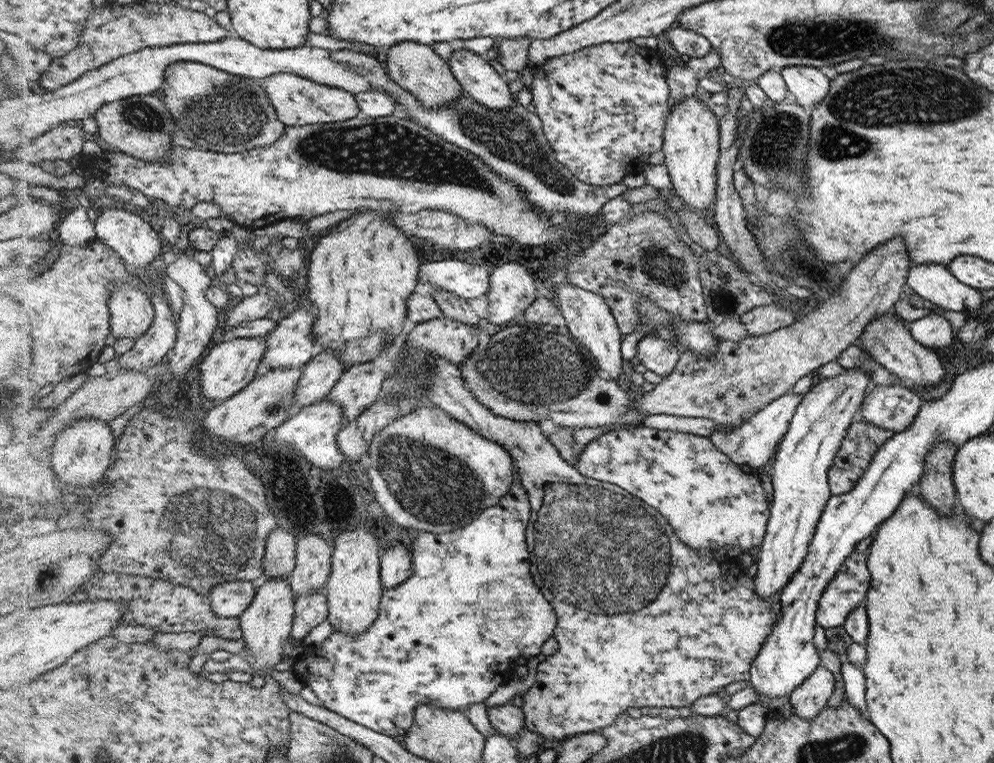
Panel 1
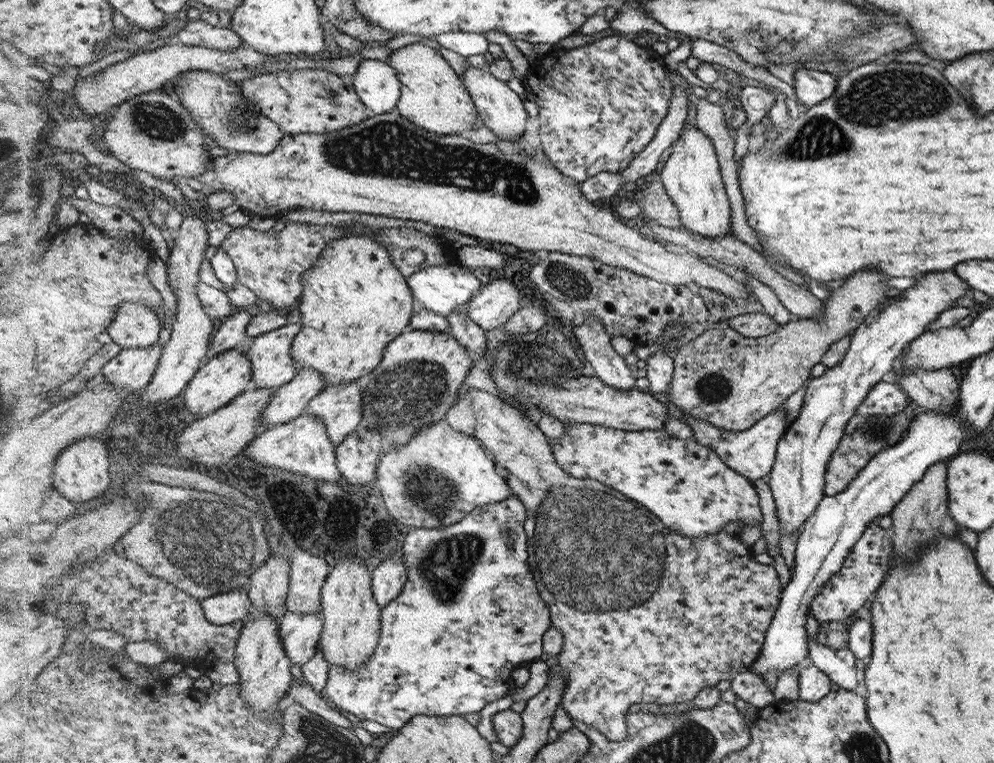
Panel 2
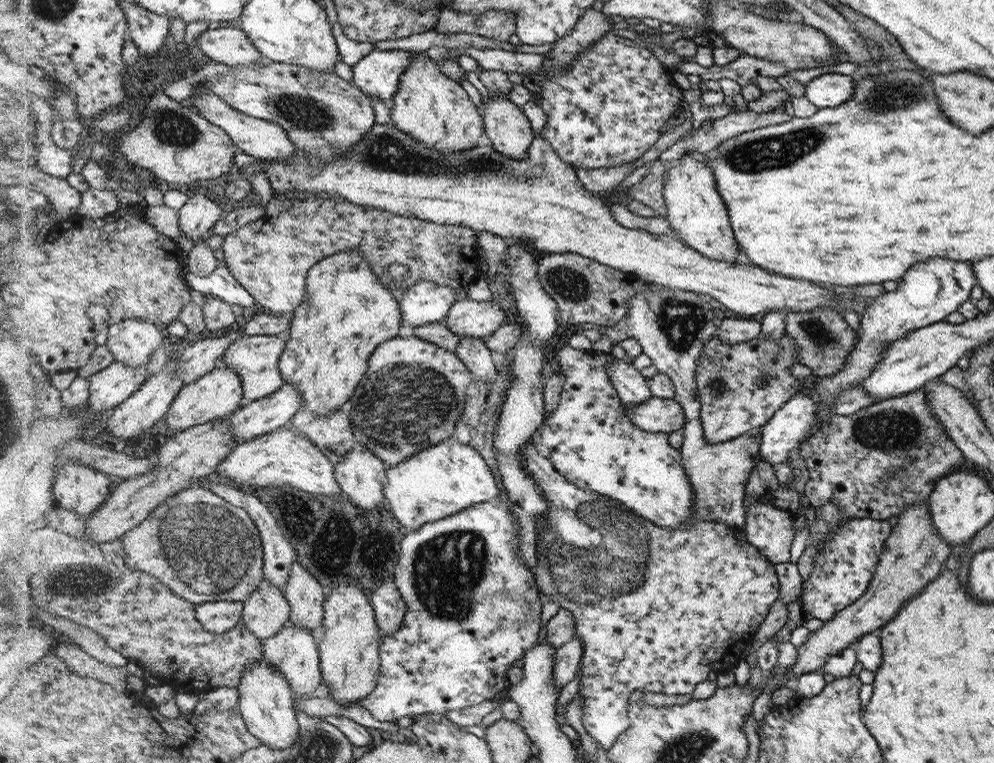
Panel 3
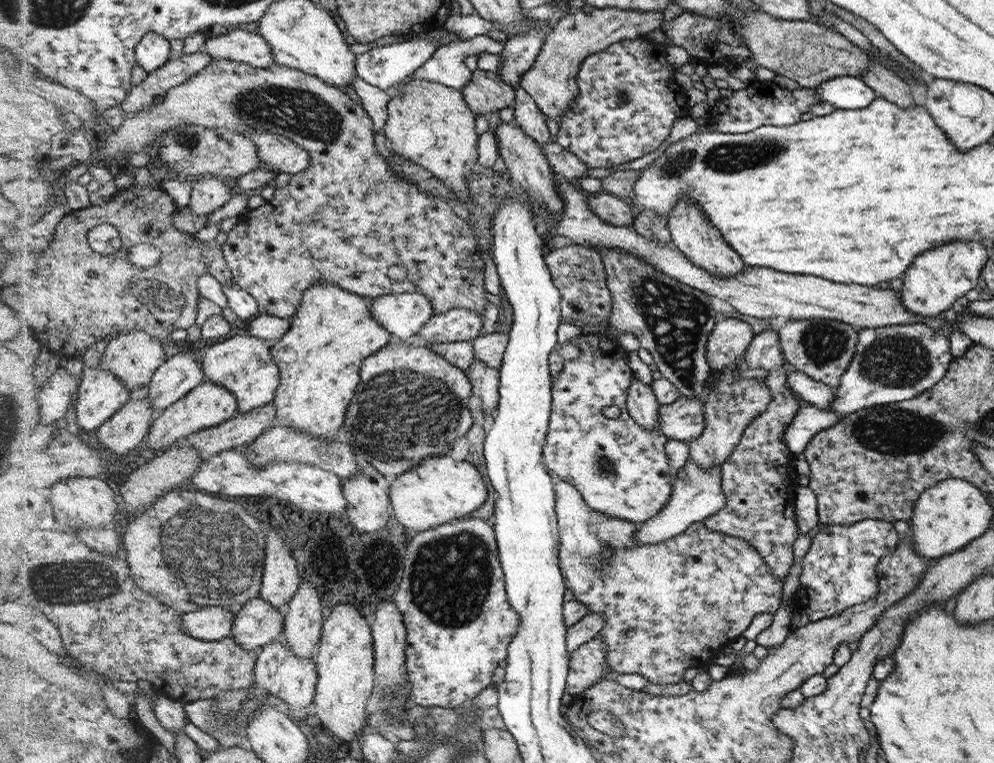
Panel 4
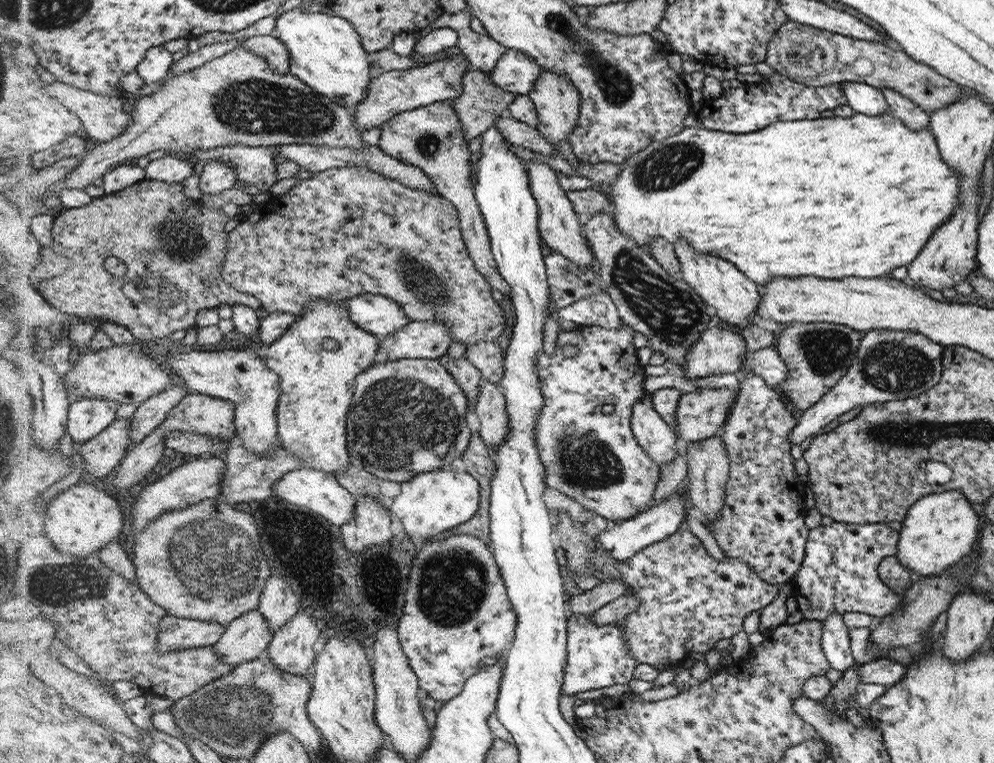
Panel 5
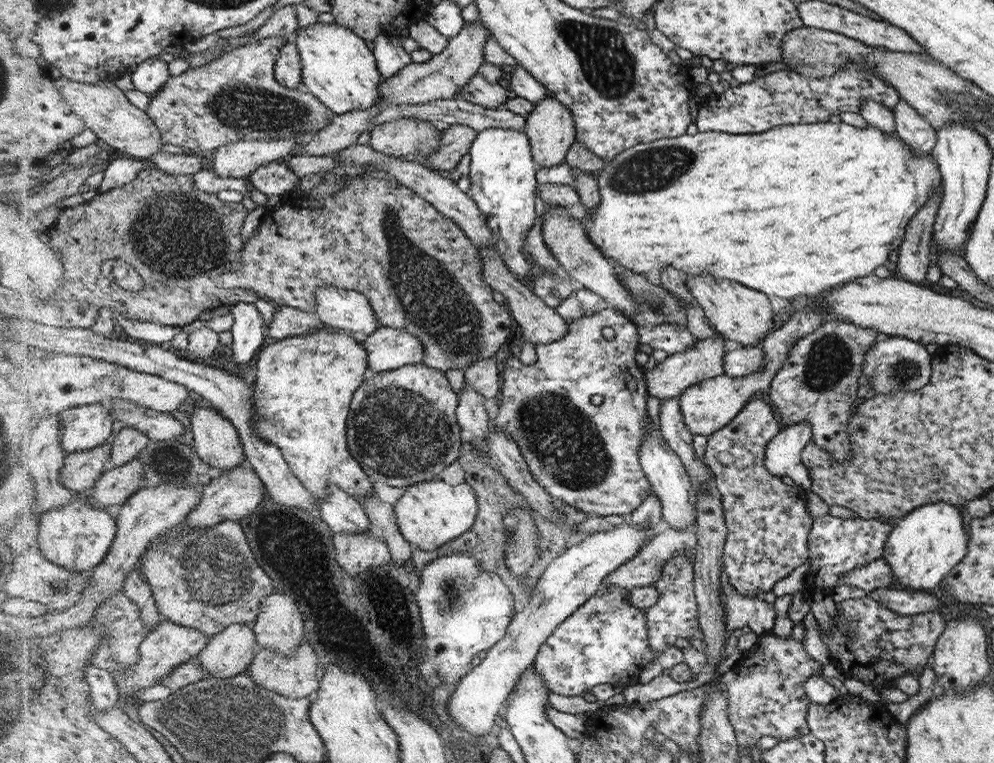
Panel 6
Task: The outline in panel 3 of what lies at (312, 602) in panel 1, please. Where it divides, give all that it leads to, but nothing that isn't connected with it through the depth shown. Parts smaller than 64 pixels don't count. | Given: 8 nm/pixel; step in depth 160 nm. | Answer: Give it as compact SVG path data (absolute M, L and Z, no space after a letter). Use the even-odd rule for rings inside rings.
M291 621L276 636L267 638L265 643L266 660L287 678L293 690L294 699L314 696L319 684L322 683L323 676L319 663L319 645L314 641L311 632Z

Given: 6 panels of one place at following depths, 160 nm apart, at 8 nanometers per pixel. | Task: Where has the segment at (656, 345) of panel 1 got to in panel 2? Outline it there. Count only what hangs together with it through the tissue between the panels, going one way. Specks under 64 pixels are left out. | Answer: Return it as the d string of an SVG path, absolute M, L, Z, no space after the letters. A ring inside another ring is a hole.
M656 352L647 360L645 368L648 371L646 378L650 381L648 390L655 396L662 397L672 388L672 380L675 378L675 358L666 352Z

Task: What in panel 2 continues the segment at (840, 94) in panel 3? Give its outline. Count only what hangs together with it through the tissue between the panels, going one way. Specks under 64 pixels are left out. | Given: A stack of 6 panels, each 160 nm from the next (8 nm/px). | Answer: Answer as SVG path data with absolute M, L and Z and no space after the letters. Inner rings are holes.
M802 67L794 73L793 77L793 89L797 100L801 100L809 107L814 107L830 98L836 90L837 78L826 71Z

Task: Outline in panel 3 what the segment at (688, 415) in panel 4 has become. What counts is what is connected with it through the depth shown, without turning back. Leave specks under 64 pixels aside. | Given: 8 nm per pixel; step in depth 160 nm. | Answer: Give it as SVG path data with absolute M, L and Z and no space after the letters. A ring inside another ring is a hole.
M662 397L649 399L638 406L626 405L626 417L632 424L646 432L670 434L682 431L684 423L688 423L688 418L678 401Z

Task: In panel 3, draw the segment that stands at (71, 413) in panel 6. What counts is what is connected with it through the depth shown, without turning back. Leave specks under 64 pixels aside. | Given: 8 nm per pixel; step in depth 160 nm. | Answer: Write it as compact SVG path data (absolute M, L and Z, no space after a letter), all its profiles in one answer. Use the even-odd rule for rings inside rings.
M116 361L89 379L92 382L92 397L86 408L100 415L119 408L144 387L148 381L148 366L132 368L124 362Z

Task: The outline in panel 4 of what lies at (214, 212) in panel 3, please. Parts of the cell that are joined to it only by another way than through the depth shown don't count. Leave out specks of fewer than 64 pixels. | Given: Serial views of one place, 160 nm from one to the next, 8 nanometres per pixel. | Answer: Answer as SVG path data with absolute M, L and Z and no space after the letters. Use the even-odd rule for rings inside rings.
M205 176L195 184L190 208L198 216L211 215L232 200L232 185L226 185L222 178Z

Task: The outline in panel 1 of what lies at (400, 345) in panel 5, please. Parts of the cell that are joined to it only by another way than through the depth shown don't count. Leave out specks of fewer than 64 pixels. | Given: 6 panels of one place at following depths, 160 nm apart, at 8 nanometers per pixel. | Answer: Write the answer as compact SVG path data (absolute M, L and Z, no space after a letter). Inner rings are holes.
M516 262L497 266L491 273L489 312L484 322L491 326L521 319L523 312L536 298L536 284L528 270Z

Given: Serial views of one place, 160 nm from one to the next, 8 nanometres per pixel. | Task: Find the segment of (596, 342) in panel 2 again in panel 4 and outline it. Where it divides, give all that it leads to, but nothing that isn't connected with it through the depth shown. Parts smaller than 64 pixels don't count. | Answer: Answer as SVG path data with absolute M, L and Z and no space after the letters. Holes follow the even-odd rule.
M638 378L632 380L627 394L627 412L634 422L651 431L659 430L660 405L655 391Z

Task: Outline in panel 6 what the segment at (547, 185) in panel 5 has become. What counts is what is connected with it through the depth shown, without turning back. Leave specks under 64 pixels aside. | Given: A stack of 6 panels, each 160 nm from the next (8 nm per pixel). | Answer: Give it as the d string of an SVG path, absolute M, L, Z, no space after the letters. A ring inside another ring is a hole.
M548 205L546 207L550 208L550 212L544 214L542 236L545 245L562 267L561 270L575 280L577 286L599 294L605 300L606 306L616 309L624 316L635 313L637 311L635 300L631 299L619 281L615 265L592 242L583 224L577 218L572 217L563 206Z

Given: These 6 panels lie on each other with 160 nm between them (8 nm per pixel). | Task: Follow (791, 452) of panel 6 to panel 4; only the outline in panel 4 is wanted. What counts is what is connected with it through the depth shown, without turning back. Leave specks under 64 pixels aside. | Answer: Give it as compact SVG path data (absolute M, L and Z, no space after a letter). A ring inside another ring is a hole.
M924 323L860 329L860 356L854 357L847 372L844 373L839 387L836 388L836 398L830 403L828 411L848 416L864 408L901 404L904 400L910 400L940 383L948 371L952 358L949 336L942 329L932 328Z

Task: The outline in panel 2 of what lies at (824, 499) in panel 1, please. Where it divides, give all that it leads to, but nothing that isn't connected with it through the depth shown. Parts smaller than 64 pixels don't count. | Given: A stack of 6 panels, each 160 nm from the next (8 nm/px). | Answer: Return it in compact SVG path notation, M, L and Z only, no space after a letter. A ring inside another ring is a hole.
M954 270L922 273L912 288L903 290L902 295L887 297L885 302L879 304L865 318L865 322L852 334L851 346L840 364L837 364L835 368L830 368L822 377L809 380L804 388L804 402L800 408L800 414L796 420L788 424L783 437L778 441L775 463L771 474L767 477L767 483L772 490L776 504L780 533L799 536L805 522L817 510L825 495L824 475L828 470L831 456L839 448L839 443L846 435L846 428L852 418L856 416L856 409L860 408L872 388L882 382L882 377L886 373L893 370L896 358L901 356L916 337L925 333L927 326L936 320L941 312L952 307L954 300L971 293L972 288Z

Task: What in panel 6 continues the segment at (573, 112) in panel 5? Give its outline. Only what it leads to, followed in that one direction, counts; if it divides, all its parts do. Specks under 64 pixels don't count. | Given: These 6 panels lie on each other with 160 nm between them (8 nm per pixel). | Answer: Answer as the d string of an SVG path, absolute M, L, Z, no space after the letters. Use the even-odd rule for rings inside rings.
M550 93L545 96L543 101L537 102L532 112L526 117L524 132L530 138L531 153L535 164L540 164L541 168L550 168L564 163L571 146L575 144L578 137L575 117L571 110Z

